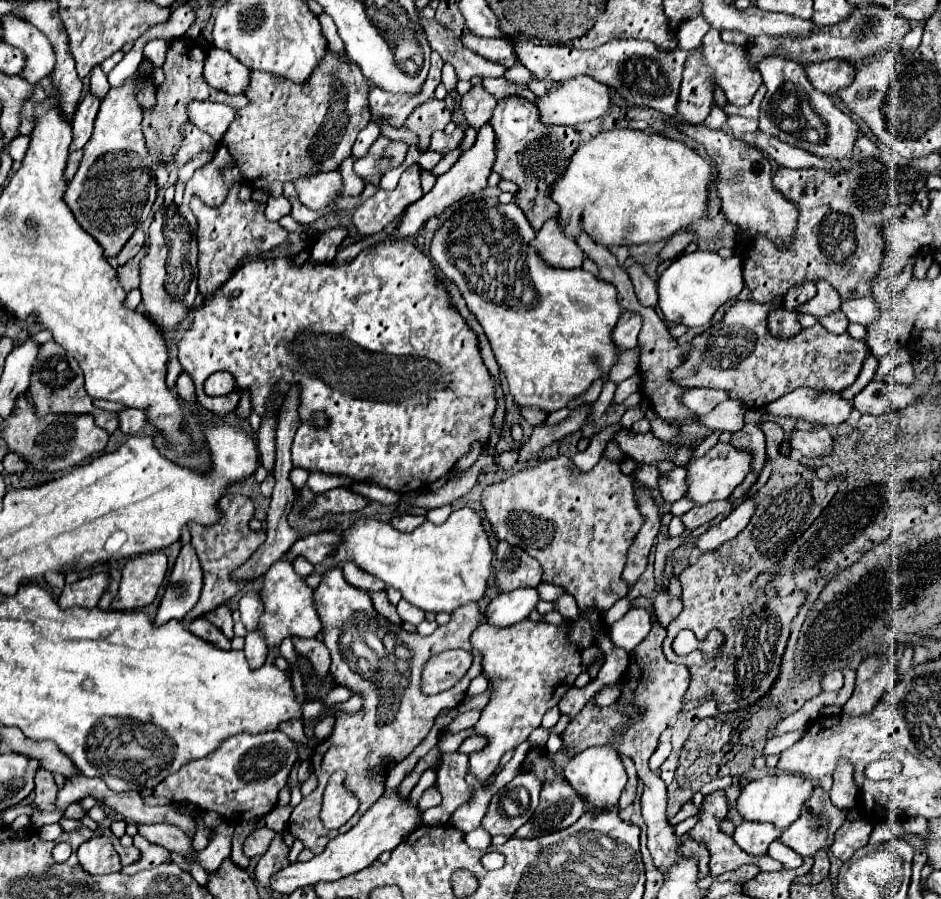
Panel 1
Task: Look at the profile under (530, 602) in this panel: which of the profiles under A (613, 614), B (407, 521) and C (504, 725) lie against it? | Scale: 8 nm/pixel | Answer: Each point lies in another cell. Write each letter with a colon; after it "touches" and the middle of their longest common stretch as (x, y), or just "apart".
A: apart
B: apart
C: touches (505, 626)

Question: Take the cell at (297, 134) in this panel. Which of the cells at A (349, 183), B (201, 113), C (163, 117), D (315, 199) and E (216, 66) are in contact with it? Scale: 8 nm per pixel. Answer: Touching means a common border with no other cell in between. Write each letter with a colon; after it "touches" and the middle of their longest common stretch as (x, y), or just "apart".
A: touches (342, 161)
B: touches (227, 126)
C: touches (247, 101)
D: touches (315, 173)
E: touches (247, 82)

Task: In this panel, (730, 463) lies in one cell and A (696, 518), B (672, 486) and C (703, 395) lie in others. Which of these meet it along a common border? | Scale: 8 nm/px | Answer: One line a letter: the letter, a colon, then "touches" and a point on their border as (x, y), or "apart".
A: touches (711, 501)
B: touches (686, 481)
C: apart

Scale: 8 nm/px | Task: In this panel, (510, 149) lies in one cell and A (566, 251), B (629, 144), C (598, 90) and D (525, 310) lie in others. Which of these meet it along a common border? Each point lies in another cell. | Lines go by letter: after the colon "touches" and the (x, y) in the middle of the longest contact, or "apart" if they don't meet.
A: touches (545, 221)
B: touches (557, 179)
C: touches (549, 124)
D: touches (525, 216)

